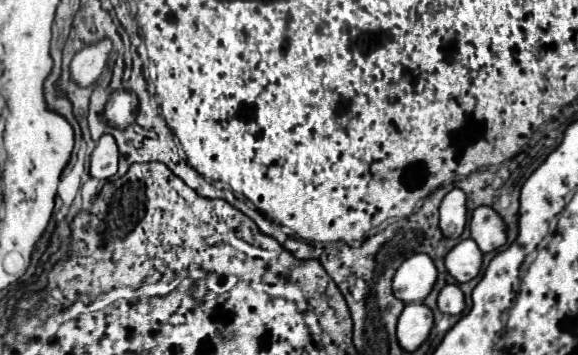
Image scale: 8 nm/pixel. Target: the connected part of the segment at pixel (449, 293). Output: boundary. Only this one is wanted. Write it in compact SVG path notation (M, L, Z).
M445 285L439 293L439 311L447 315L459 315L465 309L465 295L459 285Z

